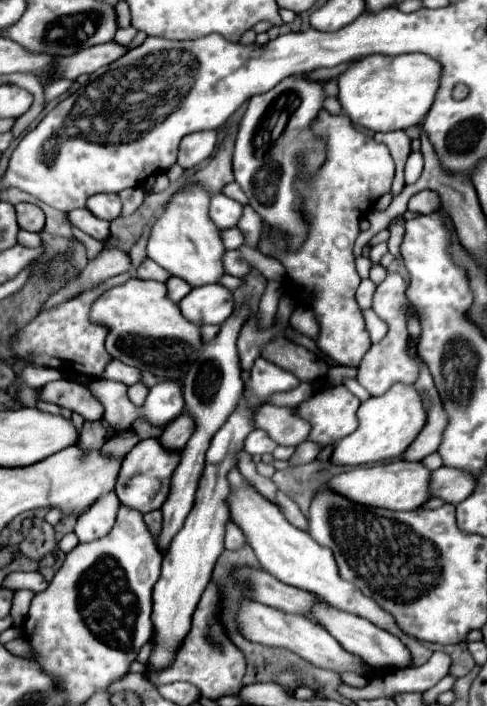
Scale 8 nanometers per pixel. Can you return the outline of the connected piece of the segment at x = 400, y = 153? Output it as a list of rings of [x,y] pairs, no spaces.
[[[389,131],[389,133],[375,133],[375,141],[389,147],[391,157],[395,161],[395,181],[391,187],[391,195],[399,195],[405,187],[403,183],[403,167],[411,153],[411,139],[405,135],[405,131]]]

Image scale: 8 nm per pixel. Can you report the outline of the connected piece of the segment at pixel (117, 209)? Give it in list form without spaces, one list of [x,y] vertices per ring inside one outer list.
[[[95,195],[87,199],[87,209],[105,221],[113,221],[121,213],[121,201],[117,195]]]

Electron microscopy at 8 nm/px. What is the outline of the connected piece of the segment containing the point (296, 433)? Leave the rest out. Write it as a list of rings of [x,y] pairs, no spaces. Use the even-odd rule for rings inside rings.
[[[267,403],[255,411],[253,423],[257,429],[267,431],[277,445],[297,447],[309,435],[309,423],[299,419],[289,407],[275,407]]]

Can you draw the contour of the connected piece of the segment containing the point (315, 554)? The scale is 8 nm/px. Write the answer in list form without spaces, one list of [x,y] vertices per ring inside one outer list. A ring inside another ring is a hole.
[[[235,469],[231,471],[231,475],[227,477],[227,481],[231,483],[231,499],[227,499],[227,505],[231,507],[231,521],[245,533],[247,543],[253,547],[261,567],[275,575],[279,581],[317,593],[319,597],[323,597],[327,603],[331,603],[333,607],[339,607],[341,611],[359,615],[369,619],[371,623],[391,631],[393,635],[397,635],[413,653],[413,659],[417,665],[423,665],[429,657],[431,651],[427,647],[423,647],[417,639],[407,637],[395,623],[395,619],[383,611],[373,599],[365,597],[361,591],[357,591],[357,587],[353,583],[347,583],[339,577],[333,553],[329,547],[323,547],[319,543],[315,543],[315,539],[311,539],[311,535],[307,531],[301,531],[297,527],[293,527],[283,513],[279,511],[279,507],[275,507],[269,499],[263,499],[263,495],[259,495],[255,491],[255,487],[251,487],[251,483],[245,483],[247,479],[241,477],[241,471]]]

